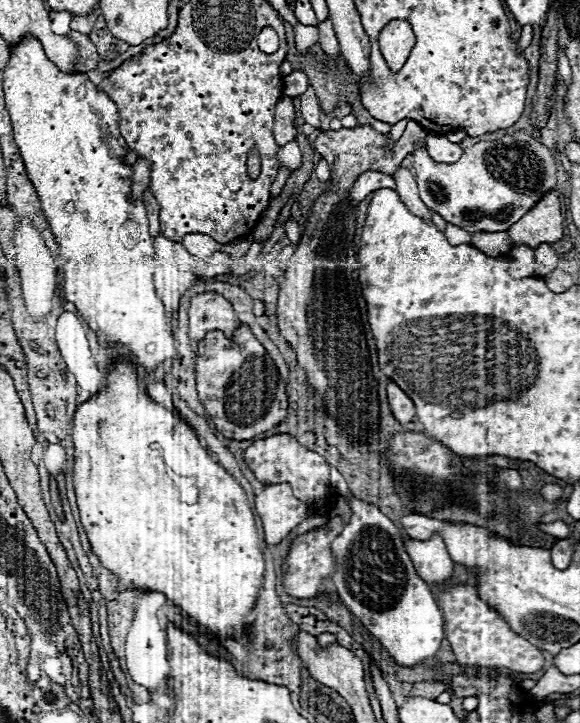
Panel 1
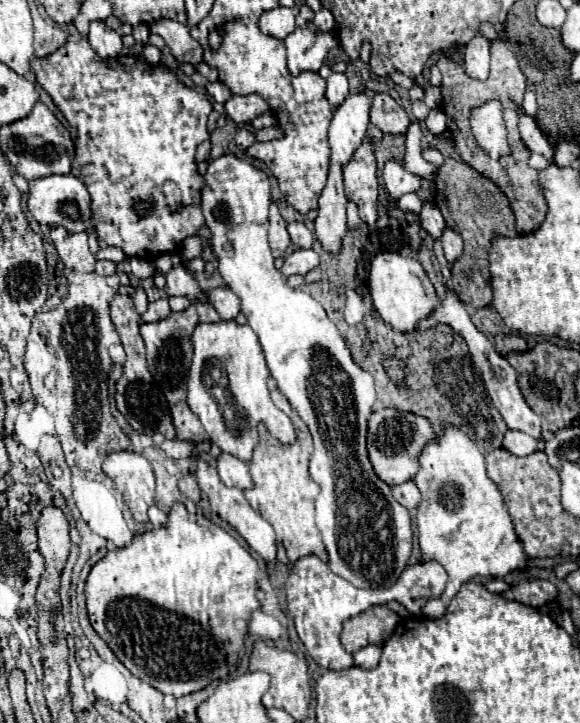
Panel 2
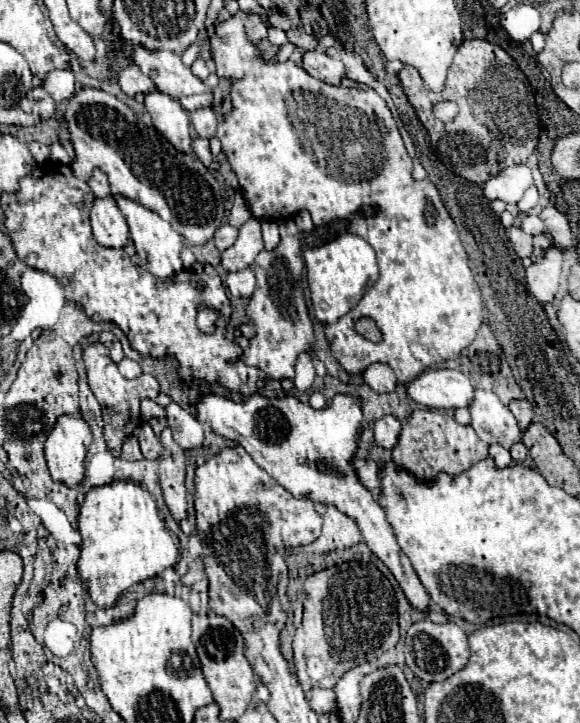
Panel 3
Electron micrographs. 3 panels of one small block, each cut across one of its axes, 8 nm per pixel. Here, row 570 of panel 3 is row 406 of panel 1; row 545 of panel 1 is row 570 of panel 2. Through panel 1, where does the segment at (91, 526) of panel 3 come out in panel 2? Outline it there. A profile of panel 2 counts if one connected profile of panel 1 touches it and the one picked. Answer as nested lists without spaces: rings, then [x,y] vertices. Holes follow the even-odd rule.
[[[174,502],[168,514],[168,520],[164,526],[156,528],[156,530],[148,530],[144,534],[136,534],[132,538],[130,546],[118,548],[114,552],[106,552],[106,556],[102,560],[98,560],[88,578],[86,578],[86,604],[88,604],[88,618],[92,628],[96,630],[96,634],[110,646],[110,650],[116,654],[116,658],[140,680],[144,680],[146,684],[152,684],[156,690],[160,690],[162,694],[170,694],[170,696],[186,696],[190,692],[196,692],[200,688],[204,688],[208,682],[214,680],[224,680],[230,676],[230,668],[228,668],[228,654],[238,654],[244,656],[244,634],[248,630],[248,620],[250,614],[254,610],[260,608],[260,602],[256,598],[256,590],[258,590],[258,582],[256,582],[256,570],[258,564],[256,560],[250,556],[250,552],[240,546],[226,530],[222,530],[220,526],[216,526],[214,522],[210,522],[207,518],[199,514],[188,514],[188,510],[184,508],[184,504]]]

